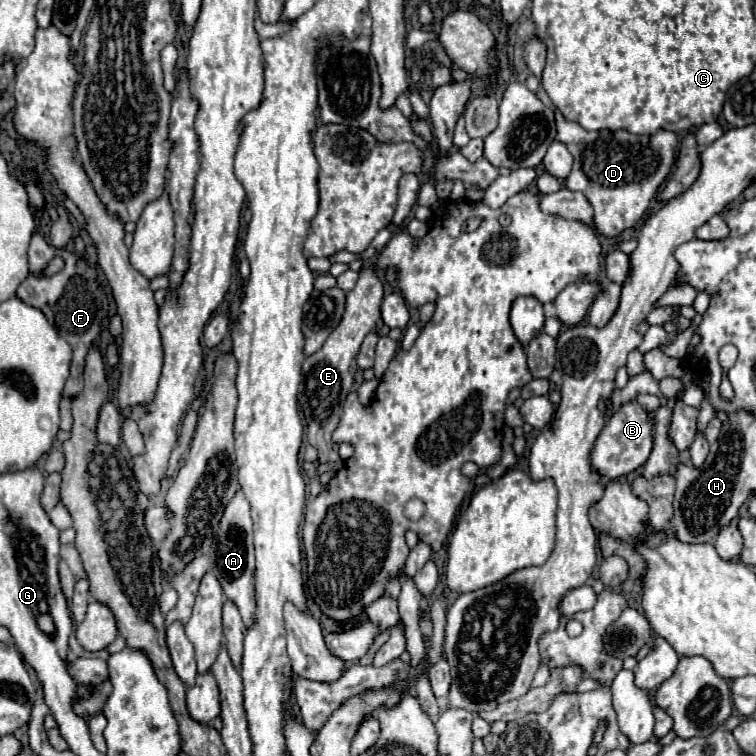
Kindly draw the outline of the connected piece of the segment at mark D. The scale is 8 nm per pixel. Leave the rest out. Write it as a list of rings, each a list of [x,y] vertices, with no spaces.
[[[558,110],[556,114],[556,140],[566,144],[570,154],[574,156],[574,166],[564,186],[568,190],[582,192],[594,208],[592,226],[598,234],[606,238],[614,238],[624,230],[630,230],[636,222],[646,214],[650,200],[656,196],[660,184],[666,180],[674,156],[678,136],[668,130],[658,130],[656,134],[636,136],[628,130],[602,130],[588,132],[574,122],[568,122]]]

